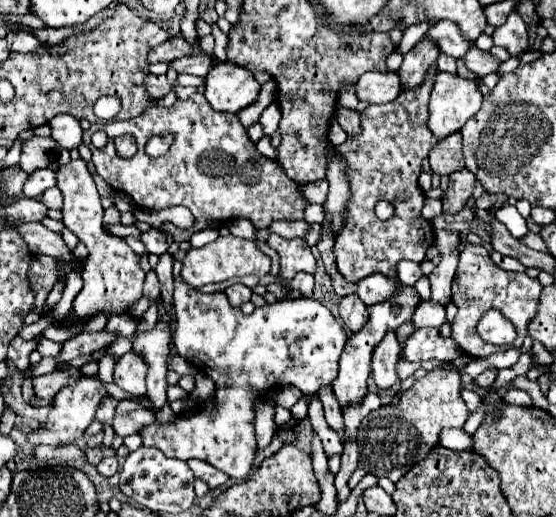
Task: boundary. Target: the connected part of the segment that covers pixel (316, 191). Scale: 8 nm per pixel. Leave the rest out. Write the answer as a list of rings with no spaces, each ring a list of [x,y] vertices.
[[[321,179],[321,181],[315,181],[315,183],[309,183],[309,185],[301,187],[301,195],[305,197],[305,201],[307,203],[319,203],[319,205],[325,203],[327,191],[329,191],[327,179]]]

